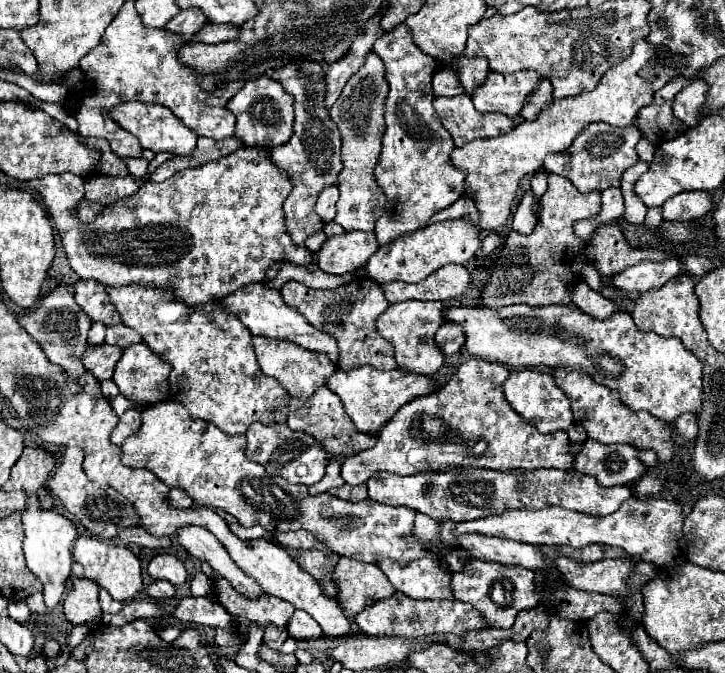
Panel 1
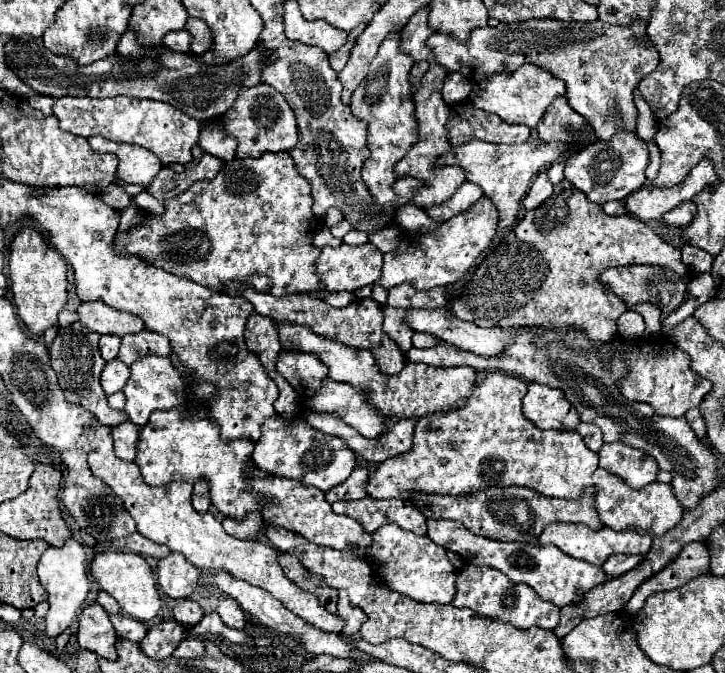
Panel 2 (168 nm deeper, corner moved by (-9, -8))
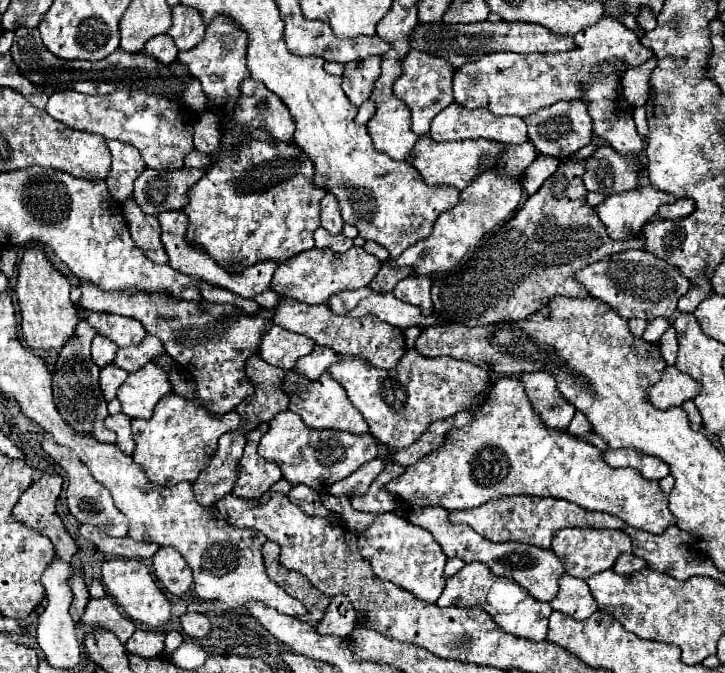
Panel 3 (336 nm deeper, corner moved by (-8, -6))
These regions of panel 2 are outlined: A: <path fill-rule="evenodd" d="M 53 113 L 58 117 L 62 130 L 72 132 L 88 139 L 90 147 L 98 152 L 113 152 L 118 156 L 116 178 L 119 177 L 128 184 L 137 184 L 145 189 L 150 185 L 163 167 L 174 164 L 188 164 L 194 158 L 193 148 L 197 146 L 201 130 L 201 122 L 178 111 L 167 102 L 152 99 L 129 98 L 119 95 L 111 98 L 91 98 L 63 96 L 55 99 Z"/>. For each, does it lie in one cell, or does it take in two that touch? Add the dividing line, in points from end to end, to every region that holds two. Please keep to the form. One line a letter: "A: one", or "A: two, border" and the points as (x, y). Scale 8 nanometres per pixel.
A: two, border (87, 138), (90, 135), (100, 134), (115, 141), (141, 145), (148, 149), (163, 166)

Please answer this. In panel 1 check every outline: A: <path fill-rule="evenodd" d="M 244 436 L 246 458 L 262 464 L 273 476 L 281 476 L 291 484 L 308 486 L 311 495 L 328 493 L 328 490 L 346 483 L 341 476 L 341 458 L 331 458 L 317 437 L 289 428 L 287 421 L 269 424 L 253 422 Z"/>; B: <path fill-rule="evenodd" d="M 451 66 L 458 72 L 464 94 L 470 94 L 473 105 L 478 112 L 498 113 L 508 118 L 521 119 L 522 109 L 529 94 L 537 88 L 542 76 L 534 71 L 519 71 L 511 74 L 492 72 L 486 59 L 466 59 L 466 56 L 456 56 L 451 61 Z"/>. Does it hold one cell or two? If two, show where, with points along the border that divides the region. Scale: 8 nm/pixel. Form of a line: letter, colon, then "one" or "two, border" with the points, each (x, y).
A: two, border (331, 458), (326, 465), (325, 473), (321, 479), (309, 487)
B: two, border (490, 71), (476, 86), (472, 94)

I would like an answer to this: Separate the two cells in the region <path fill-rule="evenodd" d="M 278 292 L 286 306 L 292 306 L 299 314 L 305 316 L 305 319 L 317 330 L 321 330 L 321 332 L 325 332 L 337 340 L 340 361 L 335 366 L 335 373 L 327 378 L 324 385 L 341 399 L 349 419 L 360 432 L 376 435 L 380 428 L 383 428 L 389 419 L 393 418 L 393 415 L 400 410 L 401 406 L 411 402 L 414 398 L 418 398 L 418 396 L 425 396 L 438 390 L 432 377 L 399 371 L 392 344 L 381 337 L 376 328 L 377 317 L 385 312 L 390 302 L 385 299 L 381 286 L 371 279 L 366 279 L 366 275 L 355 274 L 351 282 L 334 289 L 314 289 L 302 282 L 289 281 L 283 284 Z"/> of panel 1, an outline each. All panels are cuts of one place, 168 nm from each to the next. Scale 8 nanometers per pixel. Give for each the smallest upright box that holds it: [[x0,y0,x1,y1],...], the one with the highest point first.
[[278,274,398,371],[324,365,438,435]]

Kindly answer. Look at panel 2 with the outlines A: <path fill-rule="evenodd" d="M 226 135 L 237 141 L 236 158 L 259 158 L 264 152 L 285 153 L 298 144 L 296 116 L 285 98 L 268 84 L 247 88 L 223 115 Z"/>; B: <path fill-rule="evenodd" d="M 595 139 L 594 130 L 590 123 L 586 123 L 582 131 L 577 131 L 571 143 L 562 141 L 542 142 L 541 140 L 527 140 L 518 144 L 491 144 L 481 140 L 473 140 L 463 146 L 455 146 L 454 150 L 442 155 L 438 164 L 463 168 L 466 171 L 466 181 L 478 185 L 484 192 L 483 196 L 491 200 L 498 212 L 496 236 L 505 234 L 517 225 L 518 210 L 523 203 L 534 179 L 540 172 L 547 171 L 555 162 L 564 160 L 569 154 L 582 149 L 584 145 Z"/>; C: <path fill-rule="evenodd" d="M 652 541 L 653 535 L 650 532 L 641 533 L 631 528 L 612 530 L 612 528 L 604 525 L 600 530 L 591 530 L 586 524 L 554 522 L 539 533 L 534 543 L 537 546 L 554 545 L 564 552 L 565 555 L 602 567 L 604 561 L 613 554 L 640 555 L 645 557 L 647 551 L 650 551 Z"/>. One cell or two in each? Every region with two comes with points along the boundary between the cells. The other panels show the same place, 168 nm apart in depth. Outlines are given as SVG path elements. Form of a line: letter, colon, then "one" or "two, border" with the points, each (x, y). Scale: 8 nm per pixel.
A: one
B: one
C: one

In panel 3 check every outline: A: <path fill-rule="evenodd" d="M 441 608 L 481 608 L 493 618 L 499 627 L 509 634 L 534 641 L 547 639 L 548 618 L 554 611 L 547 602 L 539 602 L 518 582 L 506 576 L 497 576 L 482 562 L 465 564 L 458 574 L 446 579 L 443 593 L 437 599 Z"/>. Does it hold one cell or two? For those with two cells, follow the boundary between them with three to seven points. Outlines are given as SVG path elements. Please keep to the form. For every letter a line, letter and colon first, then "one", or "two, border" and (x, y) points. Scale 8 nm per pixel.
A: one

